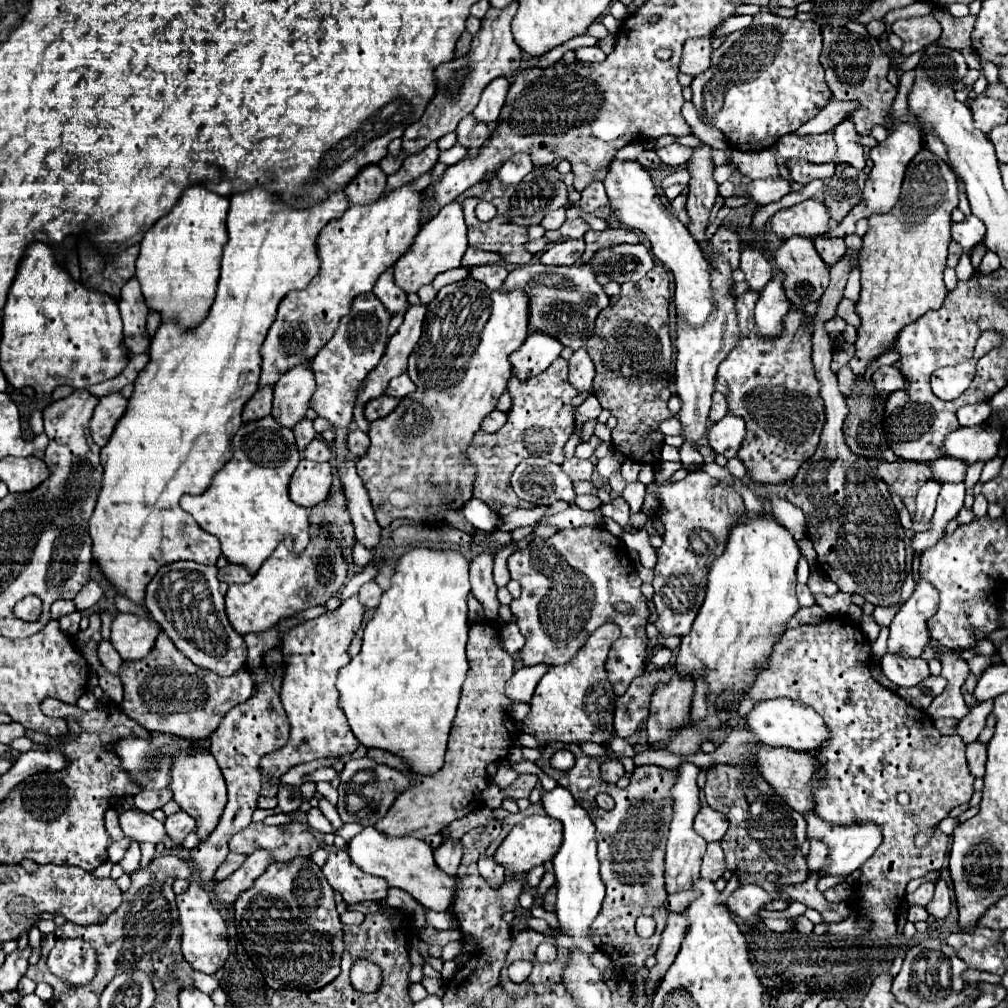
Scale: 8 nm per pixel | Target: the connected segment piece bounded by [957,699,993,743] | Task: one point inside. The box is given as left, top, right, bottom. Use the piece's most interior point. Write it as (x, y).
(969, 727)

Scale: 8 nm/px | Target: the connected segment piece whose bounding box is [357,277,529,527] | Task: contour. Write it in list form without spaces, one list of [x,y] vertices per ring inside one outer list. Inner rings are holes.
[[[465,279],[465,281],[459,281],[459,283],[451,283],[451,285],[445,285],[439,295],[435,297],[435,301],[431,301],[427,305],[427,315],[425,315],[425,321],[423,321],[423,335],[417,343],[417,347],[413,349],[411,357],[409,357],[409,369],[407,369],[407,375],[409,379],[413,379],[413,383],[417,385],[417,391],[403,397],[401,403],[395,407],[393,413],[389,413],[387,417],[383,419],[377,419],[371,423],[371,431],[369,431],[369,439],[371,439],[371,447],[367,451],[367,455],[363,459],[357,461],[357,475],[363,479],[363,485],[369,493],[369,499],[371,499],[371,505],[373,505],[373,511],[375,511],[375,517],[379,521],[381,527],[389,527],[395,519],[409,519],[409,521],[415,521],[415,523],[441,523],[441,521],[435,521],[435,515],[441,511],[441,509],[461,509],[465,503],[471,501],[471,489],[473,489],[473,479],[477,475],[475,467],[467,461],[467,447],[473,439],[473,435],[481,429],[481,421],[491,413],[495,411],[497,407],[497,399],[503,395],[503,391],[507,389],[507,381],[511,377],[511,365],[509,365],[509,355],[513,351],[517,351],[517,347],[521,347],[521,343],[525,341],[527,337],[527,319],[529,319],[529,299],[527,295],[523,295],[521,291],[513,291],[513,293],[499,293],[499,291],[491,291],[489,287],[485,287],[483,283],[477,283],[475,279]]]

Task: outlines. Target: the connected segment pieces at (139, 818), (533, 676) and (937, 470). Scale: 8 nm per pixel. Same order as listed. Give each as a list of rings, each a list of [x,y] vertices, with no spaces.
[[[137,811],[121,813],[119,827],[127,837],[135,839],[137,843],[143,843],[143,841],[159,843],[159,841],[167,839],[167,833],[165,833],[165,827],[161,825],[161,821],[153,819],[151,815],[137,813]]]
[[[535,665],[535,667],[521,667],[513,673],[505,687],[505,695],[513,699],[515,703],[529,703],[531,695],[539,683],[539,679],[547,673],[547,665]]]
[[[941,457],[933,461],[931,469],[943,483],[961,483],[967,473],[965,463],[961,463],[959,459],[949,459],[949,457]]]

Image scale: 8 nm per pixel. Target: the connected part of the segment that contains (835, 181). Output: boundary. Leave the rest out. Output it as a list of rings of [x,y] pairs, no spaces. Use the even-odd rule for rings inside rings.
[[[845,167],[841,173],[835,173],[823,189],[823,203],[829,207],[829,215],[835,221],[841,221],[859,201],[861,191],[867,181],[867,175],[855,167]]]

